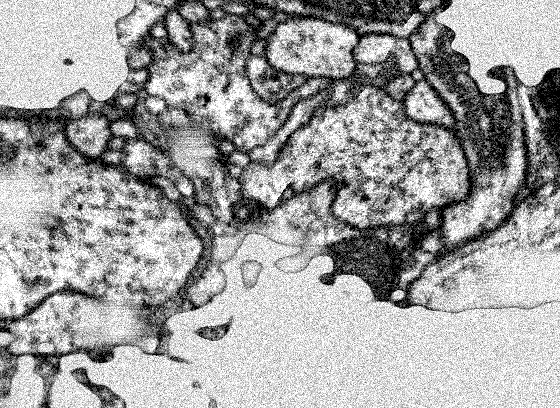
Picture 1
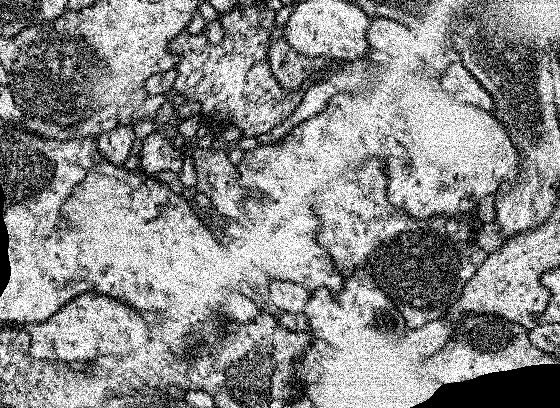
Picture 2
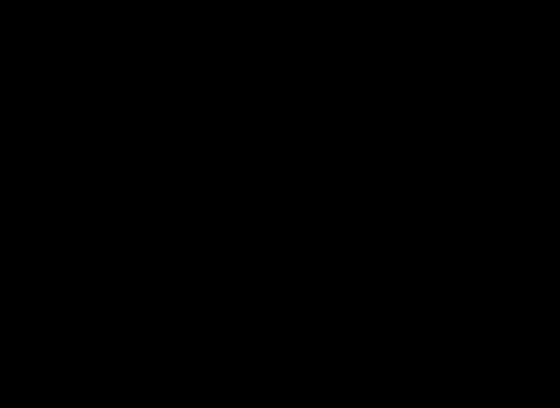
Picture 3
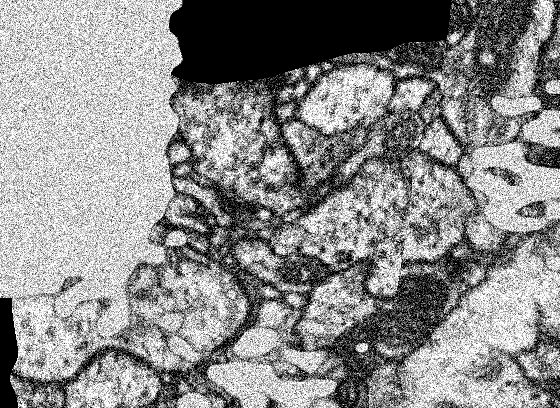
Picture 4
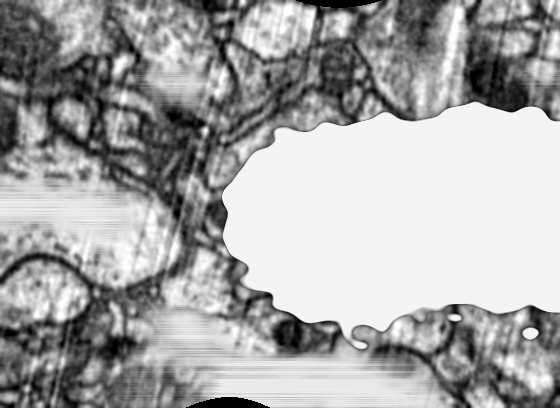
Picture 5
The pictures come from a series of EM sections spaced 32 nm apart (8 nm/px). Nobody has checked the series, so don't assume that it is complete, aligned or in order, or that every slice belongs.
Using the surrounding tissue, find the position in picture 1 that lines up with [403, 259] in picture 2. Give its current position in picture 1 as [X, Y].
[344, 262]

